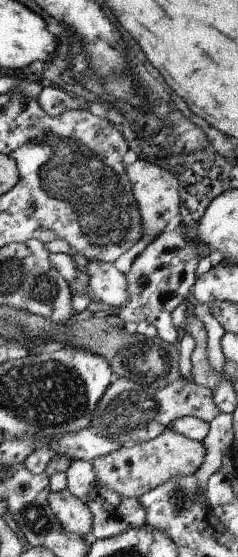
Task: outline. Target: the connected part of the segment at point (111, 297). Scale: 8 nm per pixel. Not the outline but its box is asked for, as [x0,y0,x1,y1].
[85,262,129,307]

